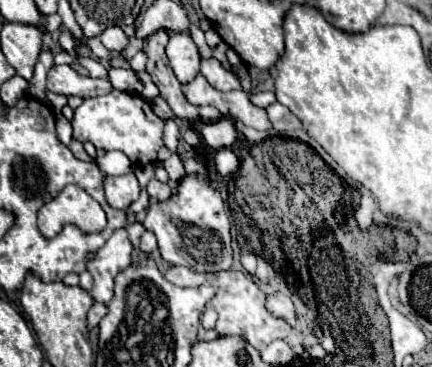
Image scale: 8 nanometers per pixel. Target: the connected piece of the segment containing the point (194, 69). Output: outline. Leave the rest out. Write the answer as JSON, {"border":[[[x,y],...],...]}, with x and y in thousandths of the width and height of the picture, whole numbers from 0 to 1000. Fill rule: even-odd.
{"border":[[[396,90],[387,117],[387,155],[400,199],[419,226],[442,221],[461,199],[461,139],[438,90]]]}

